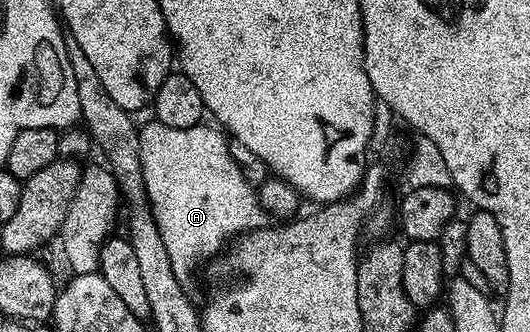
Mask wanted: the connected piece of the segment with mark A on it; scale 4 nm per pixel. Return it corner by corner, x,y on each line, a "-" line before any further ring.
149,121
145,127
139,128
140,160
148,206
158,225
158,233
162,233
166,253
170,253
170,265
174,265
174,273
181,281
188,281
203,259
218,254
224,246
225,250
230,241
243,235
245,231
256,231
266,223
264,210
256,196
257,188
251,187
246,177
242,177
242,169
238,169
228,148
229,140
225,132
215,126
208,126
170,129
170,125

